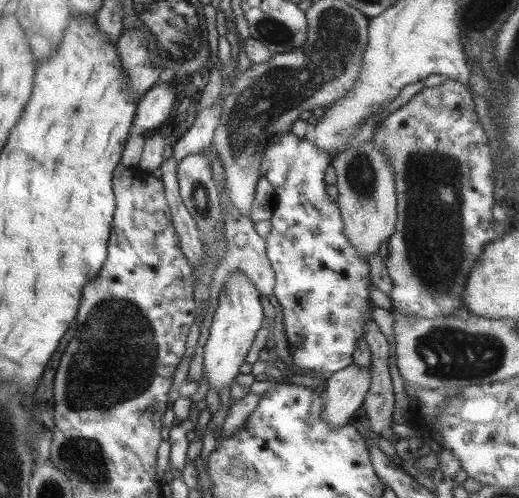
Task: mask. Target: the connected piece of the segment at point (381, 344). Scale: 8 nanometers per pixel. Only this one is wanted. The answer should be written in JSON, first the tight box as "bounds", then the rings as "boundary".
{"bounds":[360,318,393,436],"boundary":[[[371,318],[365,321],[363,330],[365,330],[365,333],[363,333],[362,339],[367,343],[367,347],[370,350],[371,383],[363,399],[360,412],[365,413],[365,418],[368,419],[371,431],[379,436],[381,431],[391,428],[393,425],[391,422],[391,415],[393,415],[393,388],[391,387],[391,377],[389,376],[389,354],[387,354],[389,353],[389,343],[387,343],[385,336],[381,334],[375,321]]]}

